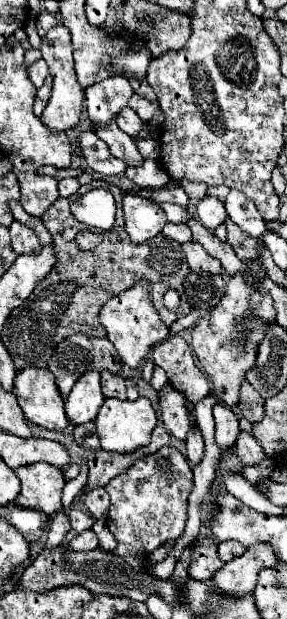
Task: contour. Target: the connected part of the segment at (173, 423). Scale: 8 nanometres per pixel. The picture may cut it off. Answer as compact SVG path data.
M165 385L159 391L159 405L161 405L161 417L165 423L165 429L175 439L185 439L191 431L191 419L193 419L193 415L185 407L187 405L185 395L175 391L171 385Z

